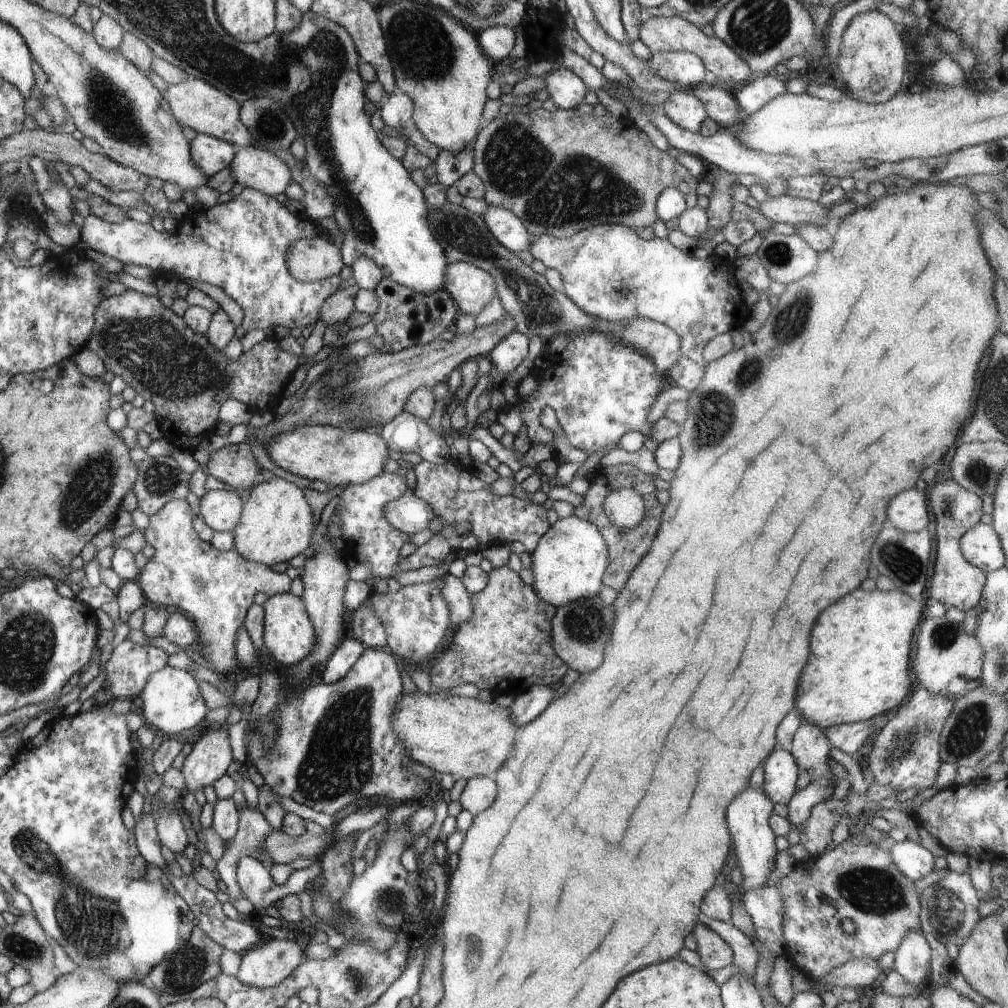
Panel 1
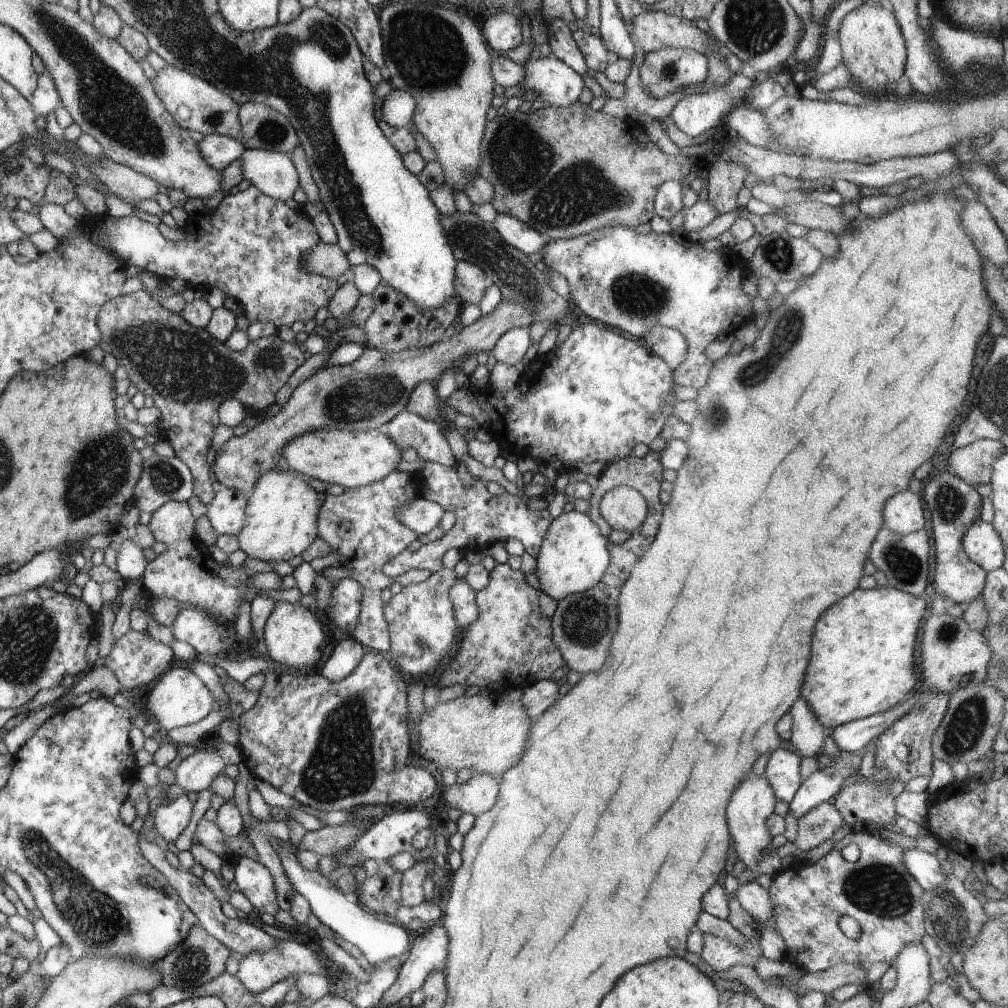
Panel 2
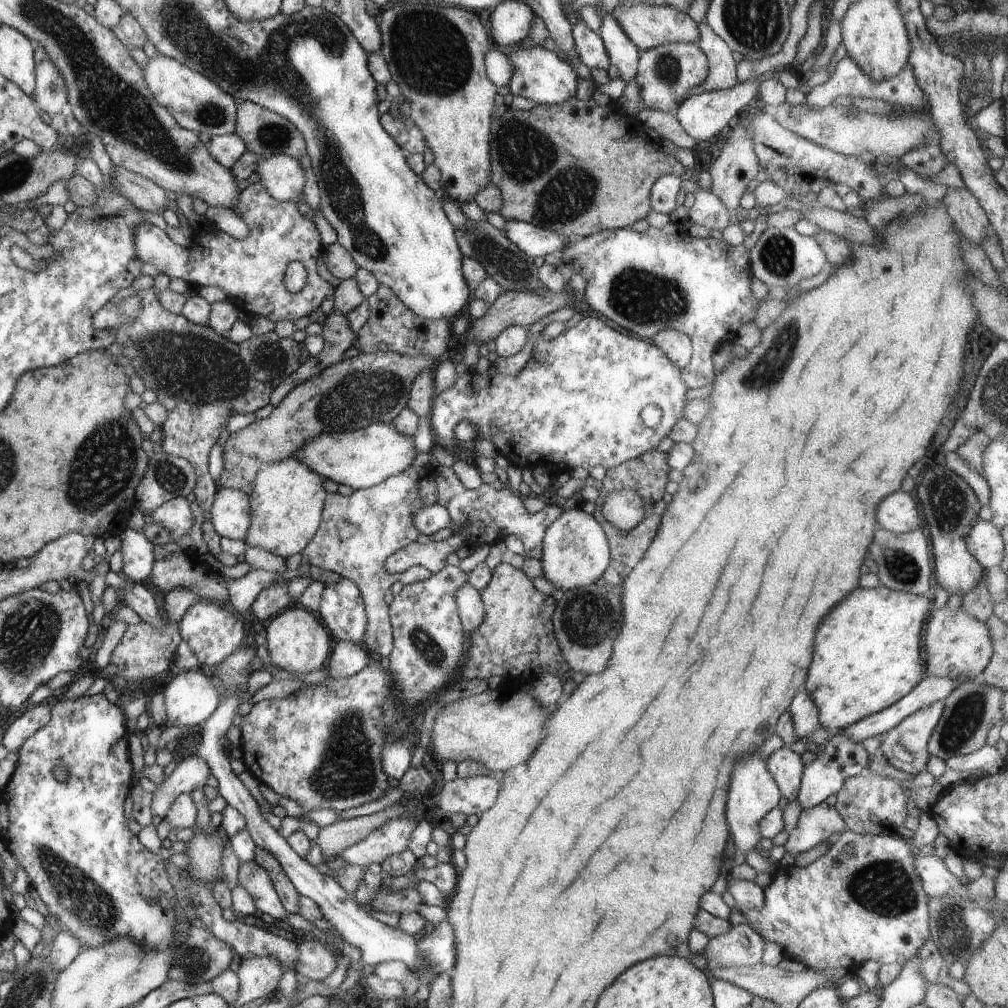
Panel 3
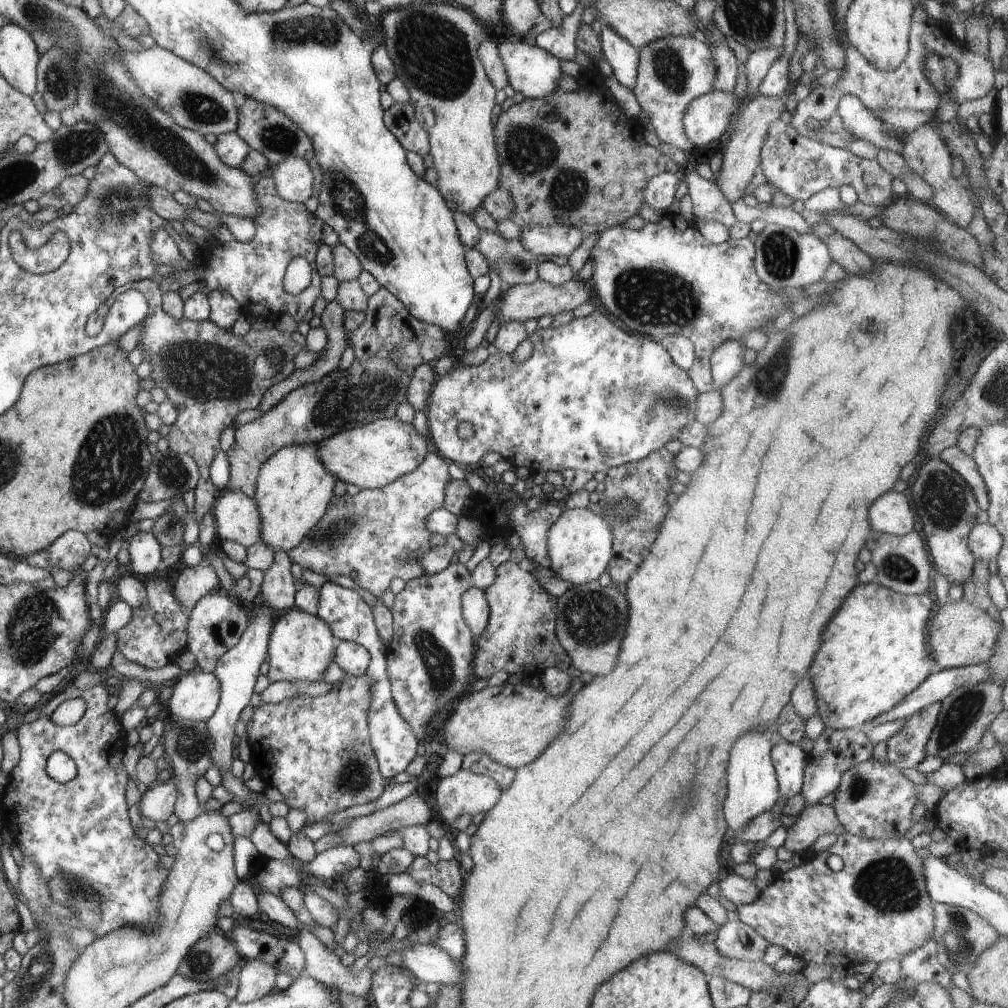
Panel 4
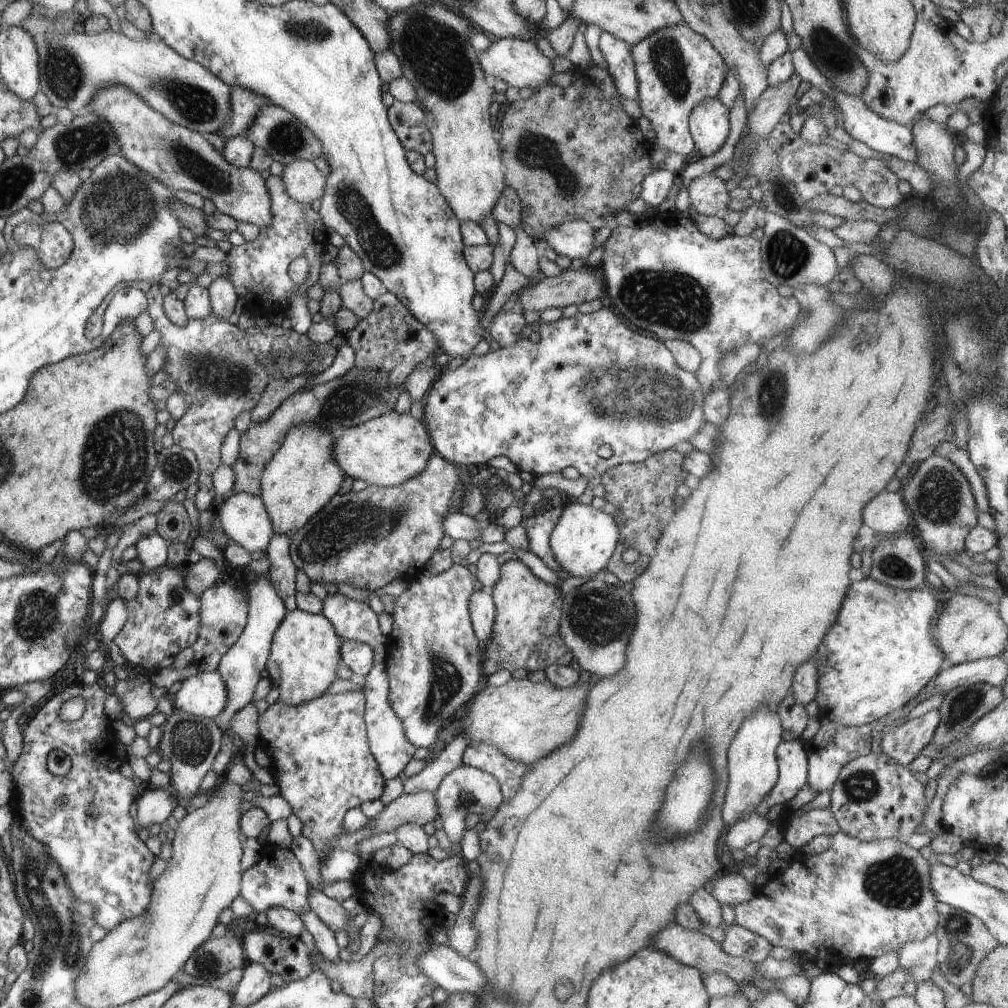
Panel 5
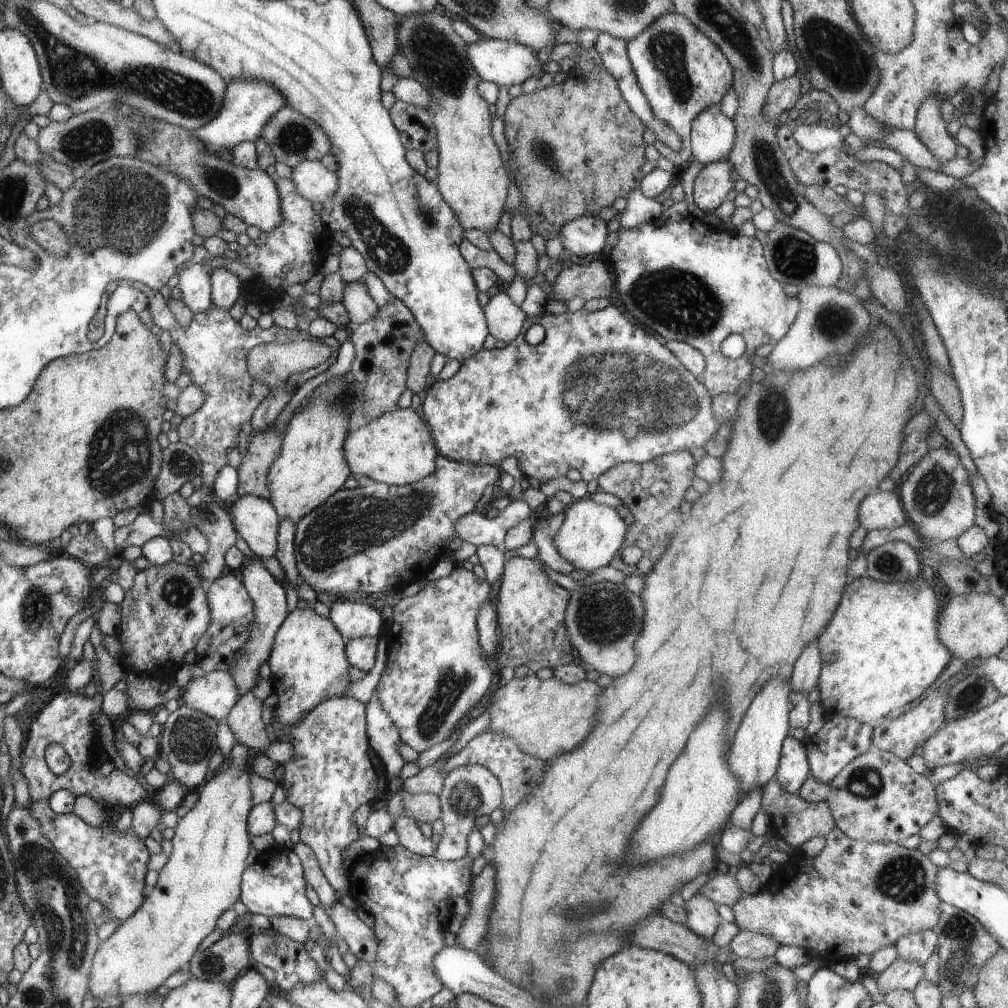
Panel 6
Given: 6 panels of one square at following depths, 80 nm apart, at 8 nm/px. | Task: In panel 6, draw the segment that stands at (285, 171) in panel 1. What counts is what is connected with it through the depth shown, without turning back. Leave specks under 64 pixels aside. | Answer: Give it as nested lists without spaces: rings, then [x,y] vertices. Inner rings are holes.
[[[302,161],[300,165],[296,165],[292,169],[292,175],[289,179],[294,183],[296,192],[302,198],[308,199],[310,202],[314,202],[314,204],[316,202],[324,204],[330,197],[333,197],[335,190],[338,188],[337,174],[322,166],[320,161]]]

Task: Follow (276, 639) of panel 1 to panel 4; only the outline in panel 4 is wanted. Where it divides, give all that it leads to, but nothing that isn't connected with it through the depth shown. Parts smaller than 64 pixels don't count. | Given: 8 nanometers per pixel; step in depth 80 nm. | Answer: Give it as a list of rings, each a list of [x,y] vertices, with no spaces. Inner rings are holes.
[[[296,608],[280,613],[269,634],[268,678],[271,681],[321,681],[326,668],[336,656],[337,645],[340,642],[341,640],[333,633],[329,623],[317,614],[308,614],[306,611]]]

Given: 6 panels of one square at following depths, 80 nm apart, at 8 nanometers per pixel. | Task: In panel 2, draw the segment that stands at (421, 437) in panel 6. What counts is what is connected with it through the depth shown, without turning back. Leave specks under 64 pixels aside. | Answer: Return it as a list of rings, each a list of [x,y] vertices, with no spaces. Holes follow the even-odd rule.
[[[318,429],[314,432],[307,432],[293,438],[282,451],[282,465],[295,473],[304,476],[312,476],[326,482],[326,484],[340,484],[347,488],[366,486],[384,478],[395,470],[401,460],[402,449],[388,435],[382,434],[378,429],[365,431],[352,431],[340,429]]]

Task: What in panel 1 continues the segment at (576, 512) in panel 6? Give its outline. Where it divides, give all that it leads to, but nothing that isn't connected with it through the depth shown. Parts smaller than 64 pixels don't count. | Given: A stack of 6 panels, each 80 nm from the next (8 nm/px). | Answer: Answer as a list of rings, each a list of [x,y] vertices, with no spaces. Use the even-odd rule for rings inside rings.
[[[574,514],[558,519],[554,525],[549,526],[531,552],[531,559],[534,590],[544,602],[556,608],[572,601],[598,596],[609,561],[607,544],[600,531]]]

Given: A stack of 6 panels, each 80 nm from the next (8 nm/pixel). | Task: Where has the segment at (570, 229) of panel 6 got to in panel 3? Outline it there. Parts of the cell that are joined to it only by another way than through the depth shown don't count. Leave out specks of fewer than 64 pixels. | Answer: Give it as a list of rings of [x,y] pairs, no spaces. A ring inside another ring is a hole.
[[[512,219],[505,220],[502,232],[510,242],[532,259],[556,251],[561,252],[570,240],[547,228]]]

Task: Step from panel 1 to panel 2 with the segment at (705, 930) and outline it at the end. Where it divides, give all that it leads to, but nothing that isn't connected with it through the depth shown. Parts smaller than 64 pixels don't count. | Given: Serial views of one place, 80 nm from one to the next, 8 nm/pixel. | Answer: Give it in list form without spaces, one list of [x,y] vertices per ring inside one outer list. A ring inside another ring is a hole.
[[[703,934],[701,957],[718,973],[734,965],[746,965],[752,969],[760,954],[758,940],[746,938],[745,945],[739,947],[713,934]]]

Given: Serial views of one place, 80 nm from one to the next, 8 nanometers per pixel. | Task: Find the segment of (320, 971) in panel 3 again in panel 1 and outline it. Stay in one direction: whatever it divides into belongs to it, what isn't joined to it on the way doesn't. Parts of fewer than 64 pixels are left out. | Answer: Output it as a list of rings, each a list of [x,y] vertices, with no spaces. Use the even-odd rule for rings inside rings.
[[[266,938],[241,955],[237,977],[248,986],[265,989],[280,984],[304,961],[298,943]]]

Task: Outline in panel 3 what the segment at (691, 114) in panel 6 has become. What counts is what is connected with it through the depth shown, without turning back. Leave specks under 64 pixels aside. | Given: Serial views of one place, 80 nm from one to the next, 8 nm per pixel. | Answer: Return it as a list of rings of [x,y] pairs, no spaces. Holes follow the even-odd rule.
[[[666,43],[644,51],[637,64],[635,81],[640,87],[647,108],[675,114],[687,94],[709,73],[708,58],[696,43]]]

